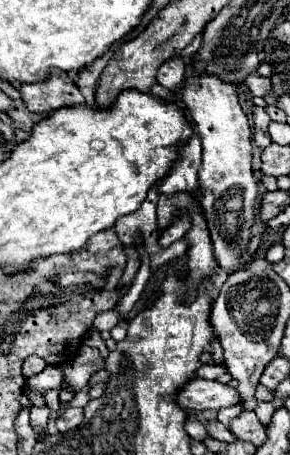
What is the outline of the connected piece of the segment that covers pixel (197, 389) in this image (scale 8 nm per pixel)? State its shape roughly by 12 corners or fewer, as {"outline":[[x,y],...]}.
{"outline":[[193,378],[179,392],[189,412],[243,406],[239,392],[219,380]]}

